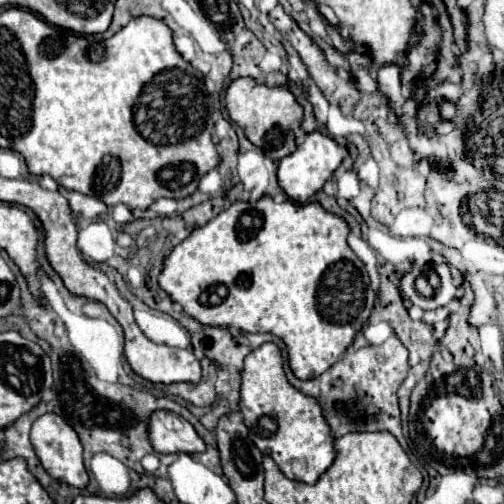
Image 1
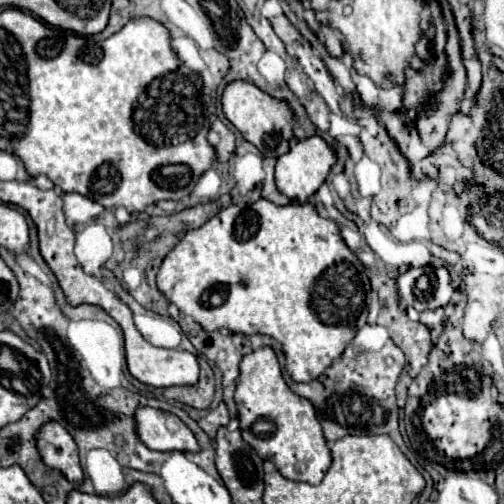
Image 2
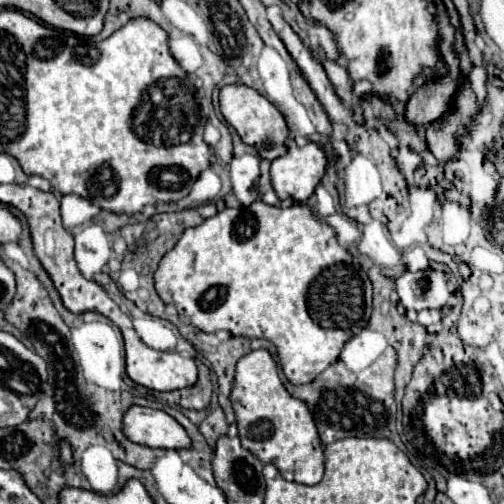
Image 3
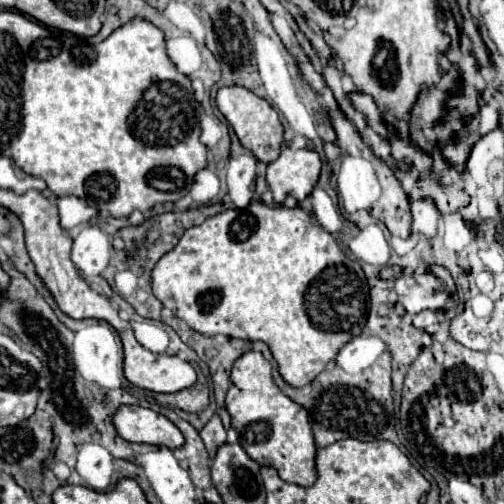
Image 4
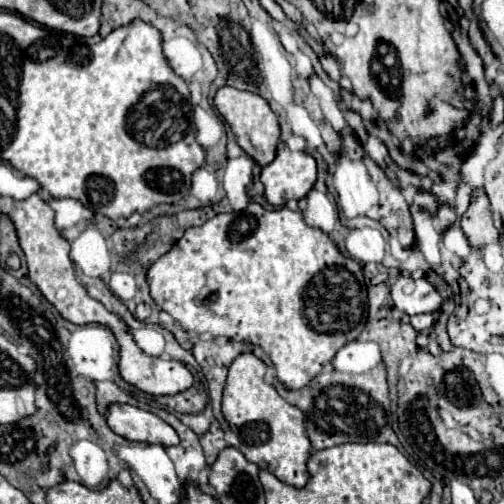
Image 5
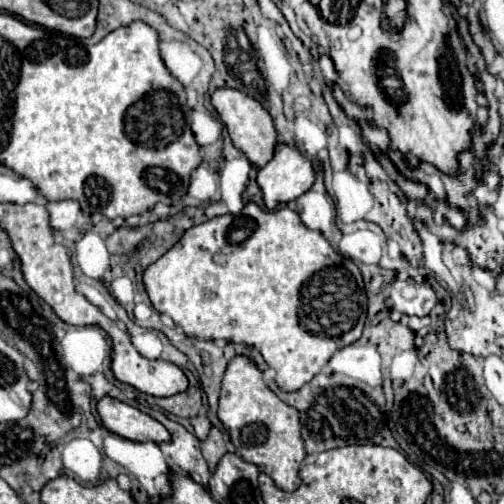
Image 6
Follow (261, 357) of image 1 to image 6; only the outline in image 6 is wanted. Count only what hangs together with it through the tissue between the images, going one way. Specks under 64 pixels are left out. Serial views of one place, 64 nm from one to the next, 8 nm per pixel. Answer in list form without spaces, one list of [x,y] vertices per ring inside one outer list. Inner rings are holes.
[[[234,356],[228,362],[222,392],[218,418],[224,428],[228,428],[236,454],[246,462],[252,462],[266,472],[282,490],[296,490],[300,486],[300,466],[306,458],[304,440],[300,434],[300,414],[296,408],[284,404],[262,380],[262,370],[248,356]]]

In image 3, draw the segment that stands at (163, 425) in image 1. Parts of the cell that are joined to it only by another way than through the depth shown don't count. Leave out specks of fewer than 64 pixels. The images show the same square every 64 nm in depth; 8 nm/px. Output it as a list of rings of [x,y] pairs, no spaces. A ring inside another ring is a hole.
[[[142,406],[128,408],[124,414],[124,432],[132,442],[150,448],[192,448],[192,440],[182,424],[176,424],[176,420],[162,410]]]

